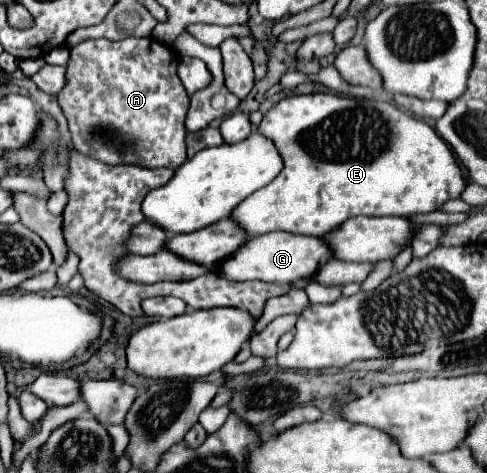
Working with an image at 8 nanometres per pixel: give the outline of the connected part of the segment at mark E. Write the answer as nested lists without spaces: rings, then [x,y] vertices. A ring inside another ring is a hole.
[[[313,93],[313,95],[295,95],[295,97],[287,97],[281,99],[277,105],[273,105],[263,121],[257,127],[257,133],[261,133],[263,137],[267,137],[269,141],[273,141],[273,145],[277,147],[277,151],[281,153],[283,159],[283,169],[281,173],[263,189],[259,189],[257,193],[251,193],[245,201],[241,201],[237,205],[237,209],[233,209],[233,213],[229,217],[233,217],[233,221],[237,221],[247,237],[253,235],[263,235],[269,231],[289,231],[289,233],[297,233],[297,235],[309,235],[309,237],[323,237],[325,233],[333,231],[335,227],[339,227],[343,221],[357,217],[357,215],[367,215],[367,217],[401,217],[401,215],[409,215],[409,213],[427,213],[427,211],[435,211],[437,205],[445,203],[447,199],[457,199],[465,187],[465,179],[461,175],[461,169],[449,149],[449,145],[423,121],[417,119],[405,111],[399,111],[397,105],[383,101],[383,99],[355,99],[355,97],[339,97],[333,93]]]

